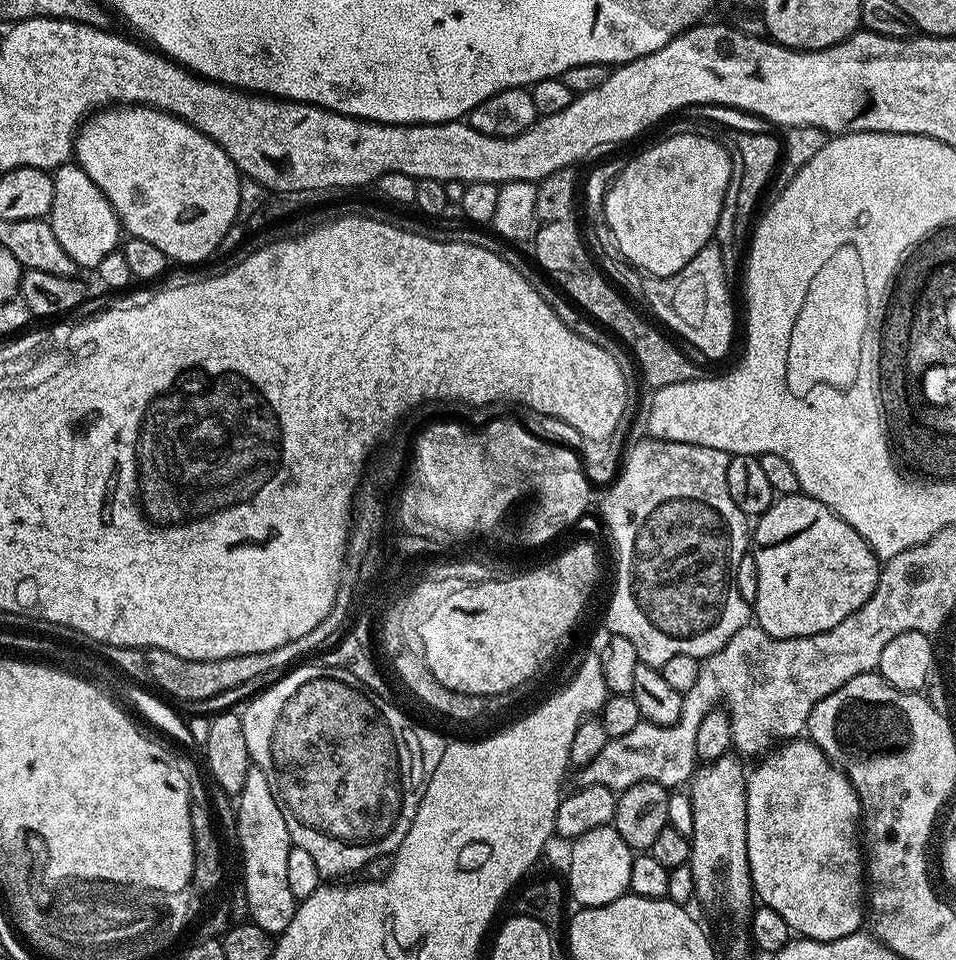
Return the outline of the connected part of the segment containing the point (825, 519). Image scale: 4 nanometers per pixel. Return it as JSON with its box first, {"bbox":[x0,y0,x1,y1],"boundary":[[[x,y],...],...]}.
{"bbox":[750,496,882,638],"boundary":[[[782,496],[755,521],[750,532],[750,555],[758,566],[758,594],[754,601],[754,620],[774,638],[798,638],[829,632],[838,622],[850,618],[876,592],[882,567],[872,553],[872,545],[855,526],[835,516],[812,496]]]}

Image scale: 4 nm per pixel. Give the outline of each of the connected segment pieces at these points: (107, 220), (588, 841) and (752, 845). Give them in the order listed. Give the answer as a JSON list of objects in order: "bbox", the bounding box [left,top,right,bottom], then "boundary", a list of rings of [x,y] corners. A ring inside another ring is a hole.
[{"bbox":[50,162,122,270],"boundary":[[[69,162],[55,169],[52,176],[54,182],[54,202],[50,213],[50,223],[54,230],[54,238],[58,238],[58,246],[74,258],[77,269],[95,270],[98,262],[106,258],[106,254],[117,251],[122,244],[120,219],[106,194],[90,180],[90,174],[82,170],[79,164]]]},{"bbox":[566,826,634,908],"boundary":[[[598,826],[598,830],[586,830],[586,834],[572,841],[571,865],[566,875],[566,888],[585,908],[614,902],[630,889],[630,866],[634,850],[622,842],[622,834],[614,826]]]},{"bbox":[746,738,866,940],"boundary":[[[807,738],[789,740],[779,748],[767,753],[759,761],[756,769],[751,769],[748,776],[748,793],[746,794],[746,834],[750,837],[748,846],[748,865],[752,875],[752,887],[759,903],[766,908],[778,910],[786,918],[793,933],[809,940],[841,940],[850,934],[861,931],[866,920],[866,860],[862,855],[862,817],[860,799],[848,777],[824,755],[817,744]]]}]

